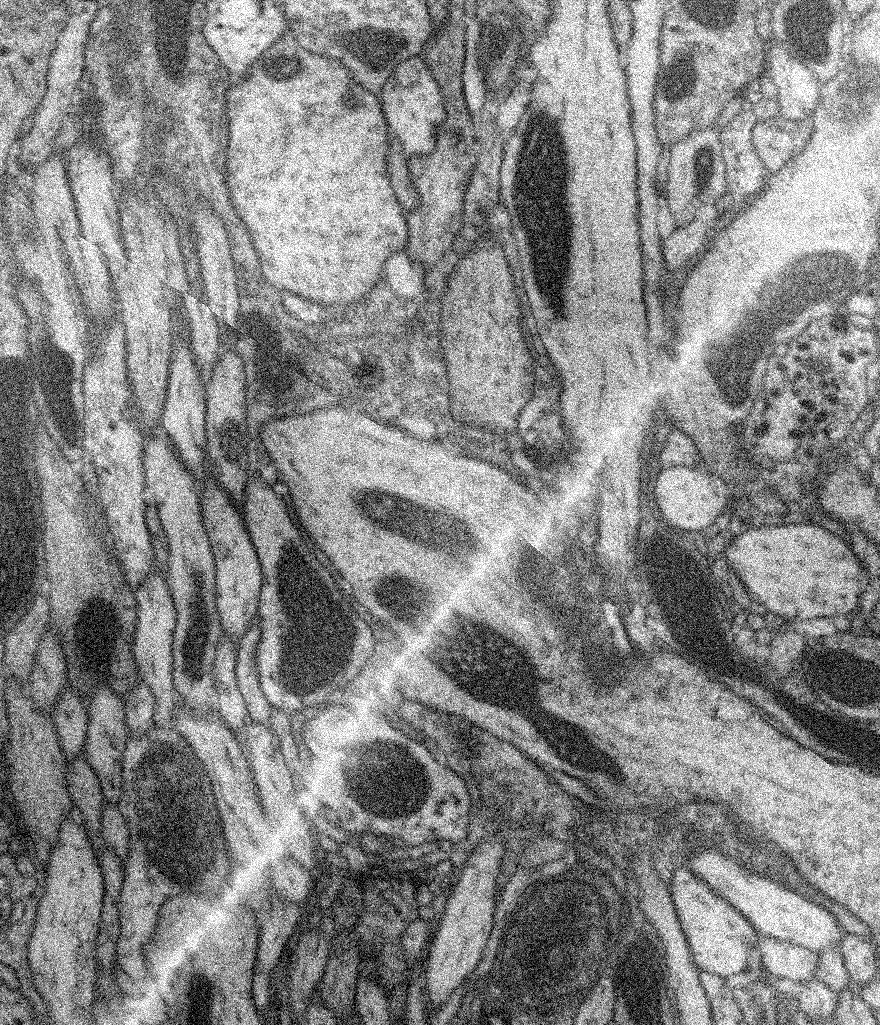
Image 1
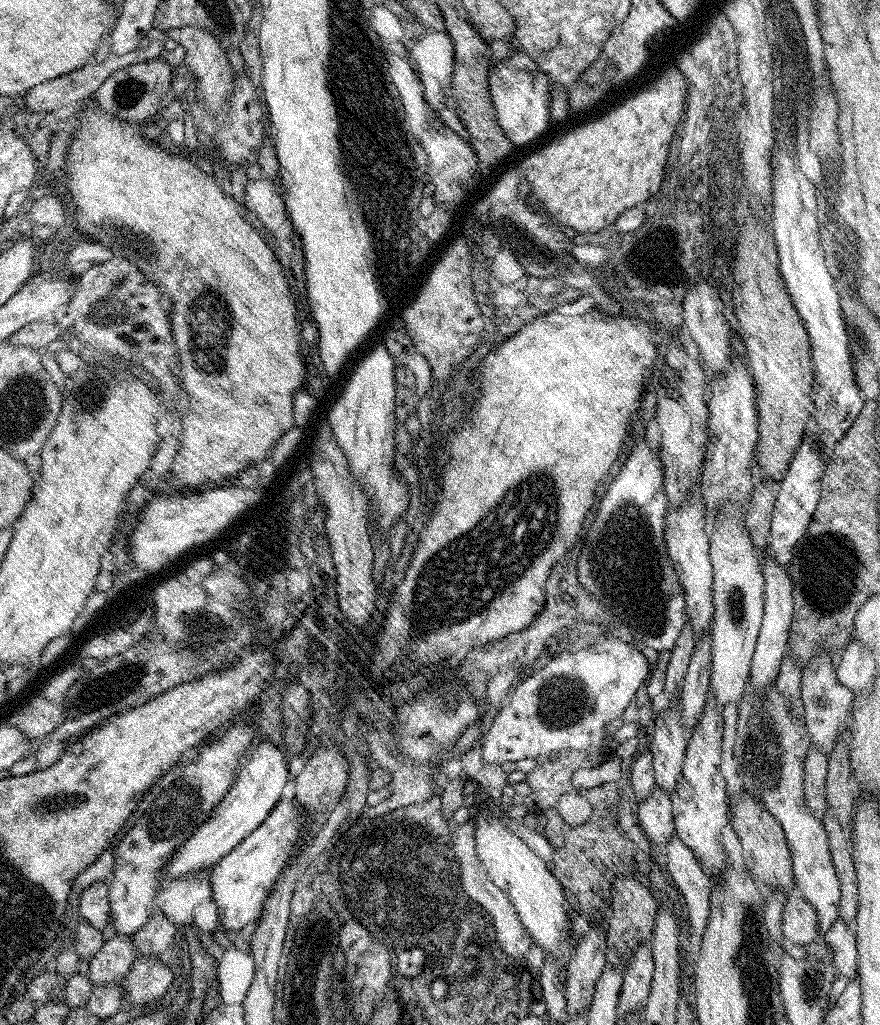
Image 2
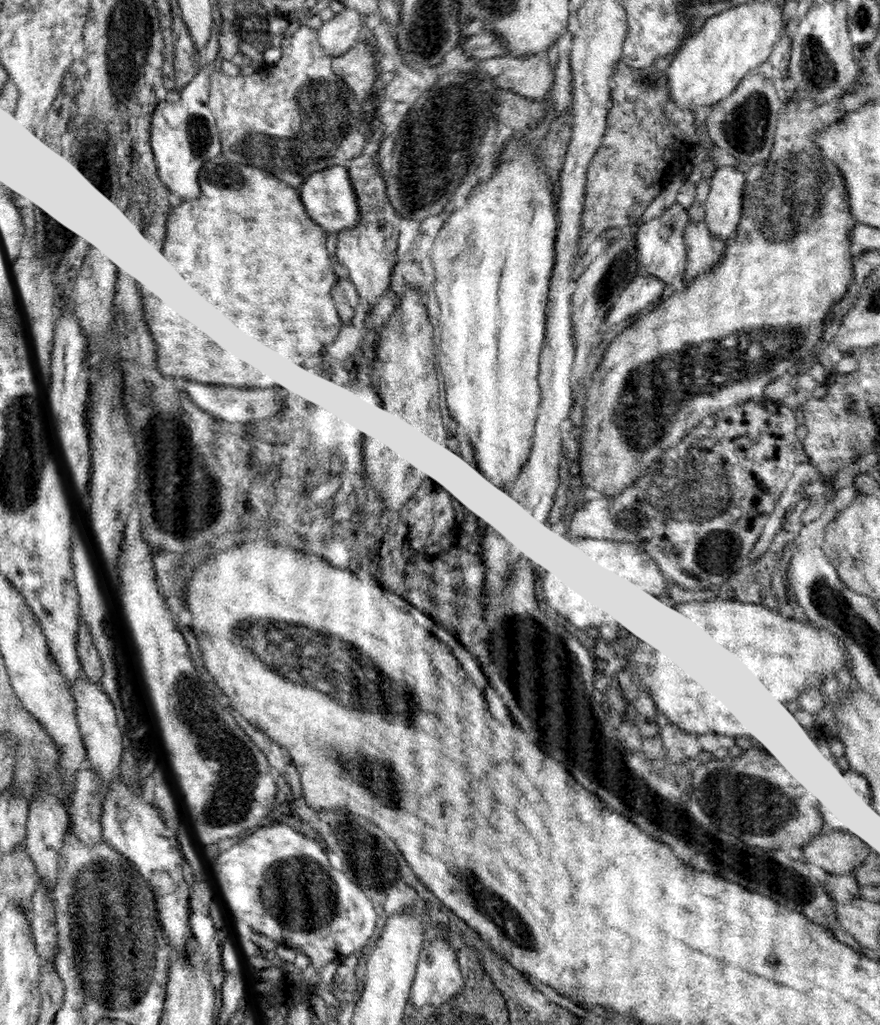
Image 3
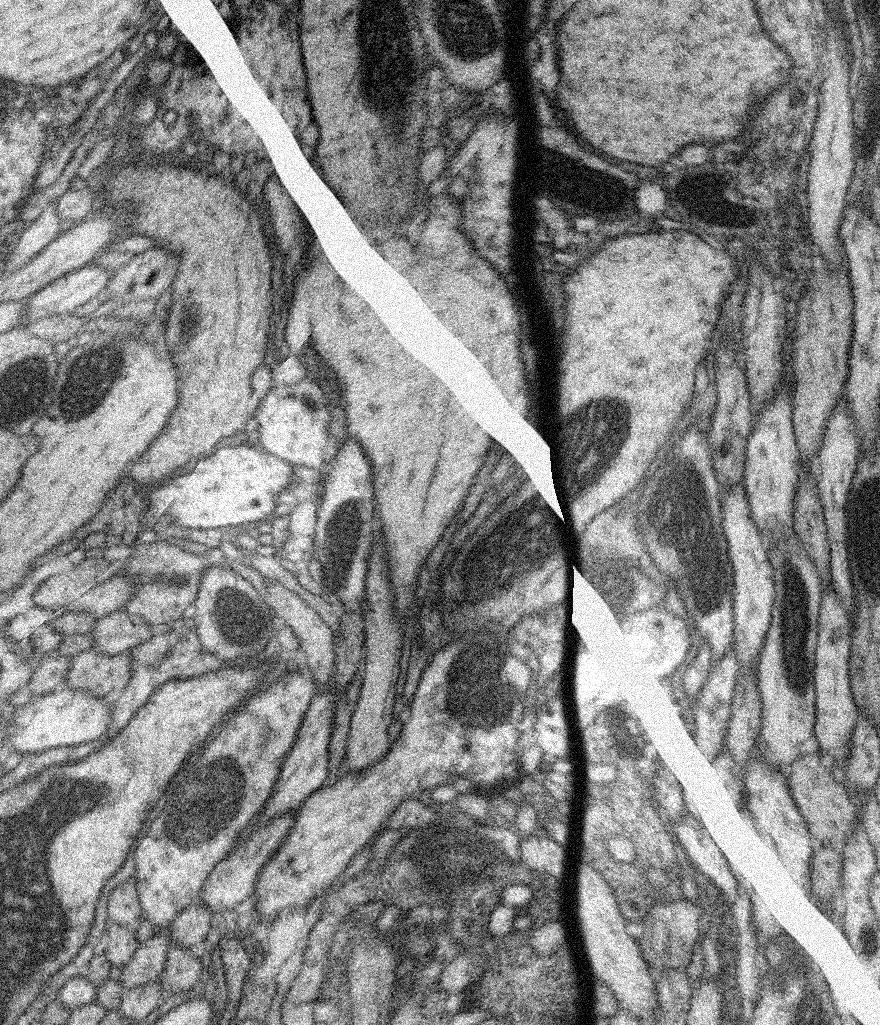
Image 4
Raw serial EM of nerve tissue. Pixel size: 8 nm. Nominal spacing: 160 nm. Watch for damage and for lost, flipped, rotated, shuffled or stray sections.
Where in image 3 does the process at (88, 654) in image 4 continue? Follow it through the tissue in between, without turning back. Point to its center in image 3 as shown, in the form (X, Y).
(861, 921)

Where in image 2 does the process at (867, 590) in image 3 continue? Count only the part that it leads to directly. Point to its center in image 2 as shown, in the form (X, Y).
(1, 394)

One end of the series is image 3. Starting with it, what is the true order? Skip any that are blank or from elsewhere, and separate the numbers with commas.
3, 1, 2, 4

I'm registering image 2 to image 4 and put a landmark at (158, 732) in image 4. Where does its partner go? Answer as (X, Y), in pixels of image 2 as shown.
(122, 755)

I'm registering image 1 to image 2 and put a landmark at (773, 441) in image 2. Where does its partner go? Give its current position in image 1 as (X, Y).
(156, 492)

